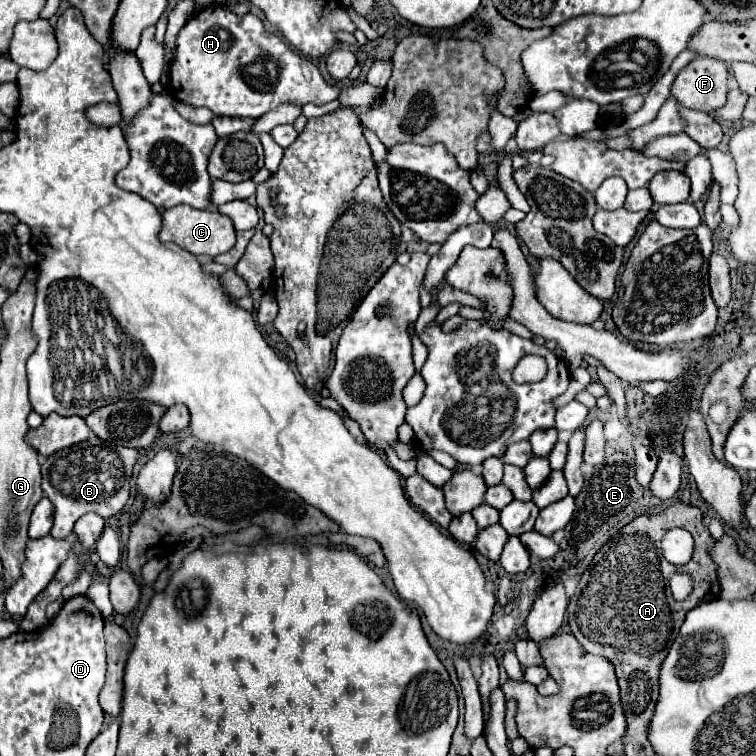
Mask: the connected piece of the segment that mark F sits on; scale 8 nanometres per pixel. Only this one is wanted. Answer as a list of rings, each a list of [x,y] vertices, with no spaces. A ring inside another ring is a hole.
[[[693,58],[675,78],[671,94],[685,108],[713,112],[725,104],[727,66],[713,58]]]

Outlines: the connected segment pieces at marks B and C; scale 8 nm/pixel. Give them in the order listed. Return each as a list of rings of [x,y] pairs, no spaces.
[[[95,434],[89,440],[75,444],[67,450],[59,450],[57,454],[49,456],[43,466],[43,492],[53,502],[53,538],[65,538],[71,534],[73,524],[87,512],[95,512],[101,518],[111,518],[119,514],[131,494],[131,474],[133,466],[139,458],[139,452],[125,446],[115,446],[109,442],[99,440]]]
[[[175,206],[163,212],[163,228],[159,232],[159,240],[175,242],[183,250],[195,256],[219,256],[235,246],[235,226],[231,218],[219,214],[217,210],[197,210],[191,206]]]

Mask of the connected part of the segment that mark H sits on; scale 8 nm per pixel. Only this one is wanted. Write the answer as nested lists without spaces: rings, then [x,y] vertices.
[[[207,6],[199,14],[199,18],[191,18],[185,24],[185,28],[179,30],[177,48],[173,54],[173,62],[169,66],[169,76],[169,92],[175,100],[185,102],[189,106],[205,106],[215,116],[231,118],[259,118],[285,102],[293,102],[299,106],[305,106],[307,102],[325,104],[335,100],[339,88],[345,87],[344,83],[329,86],[307,58],[295,54],[279,36],[269,34],[257,16],[235,16],[225,6]]]

